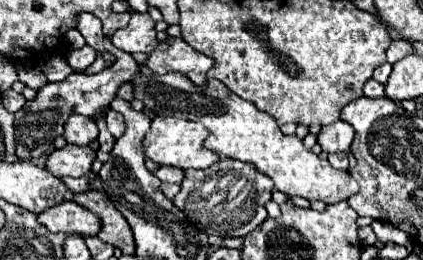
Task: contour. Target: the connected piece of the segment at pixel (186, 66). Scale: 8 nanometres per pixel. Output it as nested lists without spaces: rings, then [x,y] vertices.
[[[169,37],[167,41],[161,41],[155,51],[147,59],[147,67],[157,73],[181,73],[189,77],[195,85],[207,85],[207,71],[211,69],[213,59],[195,51],[191,45],[187,45],[183,39]]]

